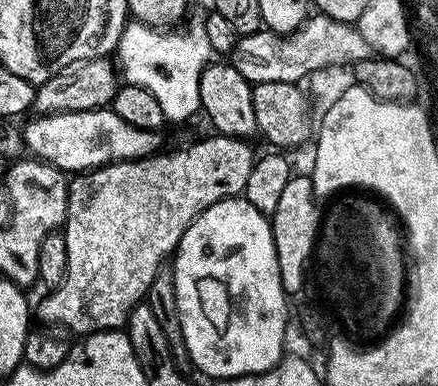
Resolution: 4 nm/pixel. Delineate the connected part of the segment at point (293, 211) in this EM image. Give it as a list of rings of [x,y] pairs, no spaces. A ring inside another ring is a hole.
[[[292,176],[289,184],[281,195],[277,204],[277,212],[269,215],[271,231],[273,232],[273,244],[277,252],[277,268],[281,272],[281,284],[283,291],[288,296],[295,296],[303,290],[307,282],[307,261],[312,261],[317,250],[317,239],[321,233],[321,206],[317,203],[317,195],[310,177]]]

